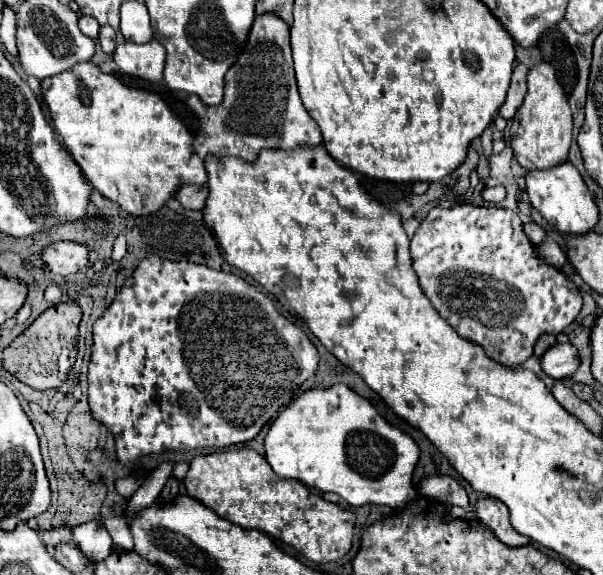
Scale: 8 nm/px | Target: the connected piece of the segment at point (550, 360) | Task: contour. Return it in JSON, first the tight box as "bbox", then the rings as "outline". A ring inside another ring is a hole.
{"bbox":[540,343,580,379],"outline":[[[556,343],[552,345],[540,359],[542,371],[552,379],[568,379],[580,365],[578,349],[570,343]]]}

